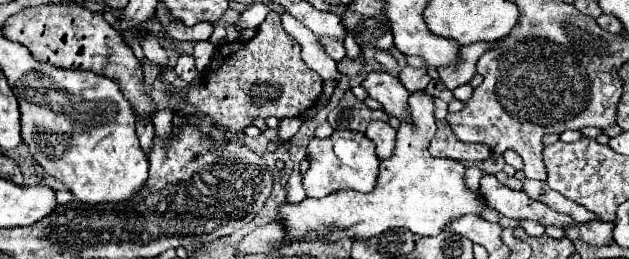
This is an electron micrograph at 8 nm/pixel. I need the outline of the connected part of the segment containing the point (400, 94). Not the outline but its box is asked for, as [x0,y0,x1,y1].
[363,72,411,122]

